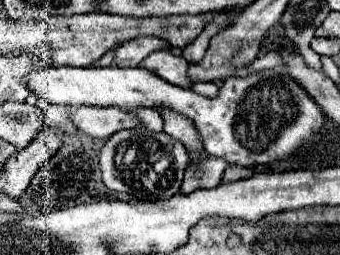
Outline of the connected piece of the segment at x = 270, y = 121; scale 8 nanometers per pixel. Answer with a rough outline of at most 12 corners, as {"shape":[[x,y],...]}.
{"shape":[[142,67],[26,75],[48,103],[172,109],[230,165],[296,153],[322,127],[280,69],[230,77],[216,99]]}

